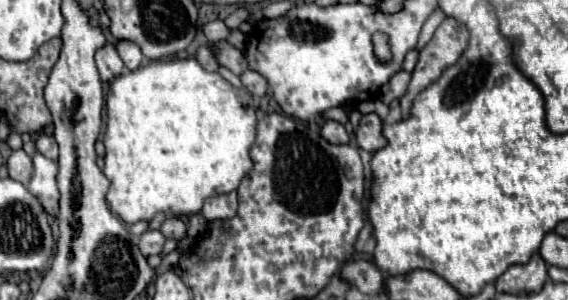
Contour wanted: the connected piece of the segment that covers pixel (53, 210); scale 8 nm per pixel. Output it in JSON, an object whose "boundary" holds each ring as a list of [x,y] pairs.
{"boundary":[[[36,152],[32,160],[34,160],[34,176],[28,184],[28,192],[32,196],[38,196],[38,200],[42,200],[42,206],[46,208],[46,212],[52,218],[56,218],[58,200],[60,200],[60,192],[58,192],[58,184],[56,184],[58,164],[48,160],[40,152]]]}

